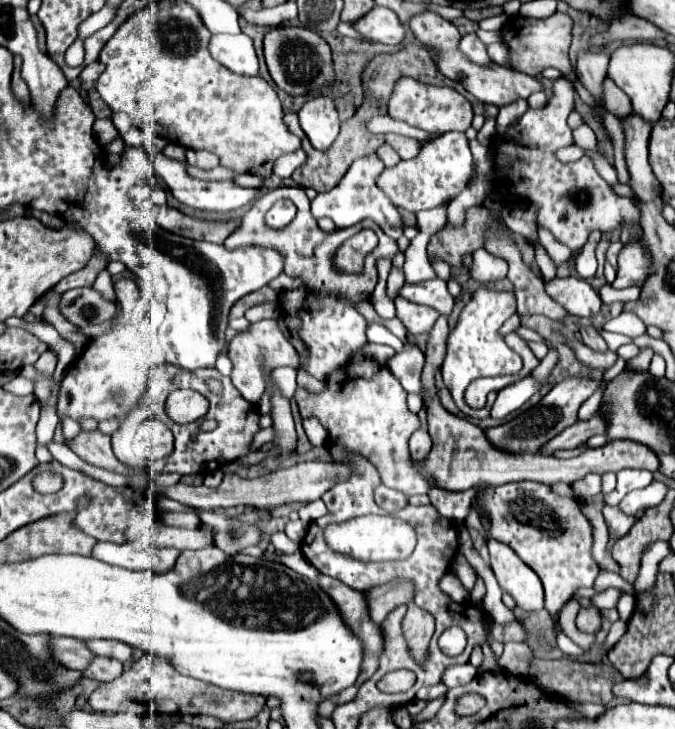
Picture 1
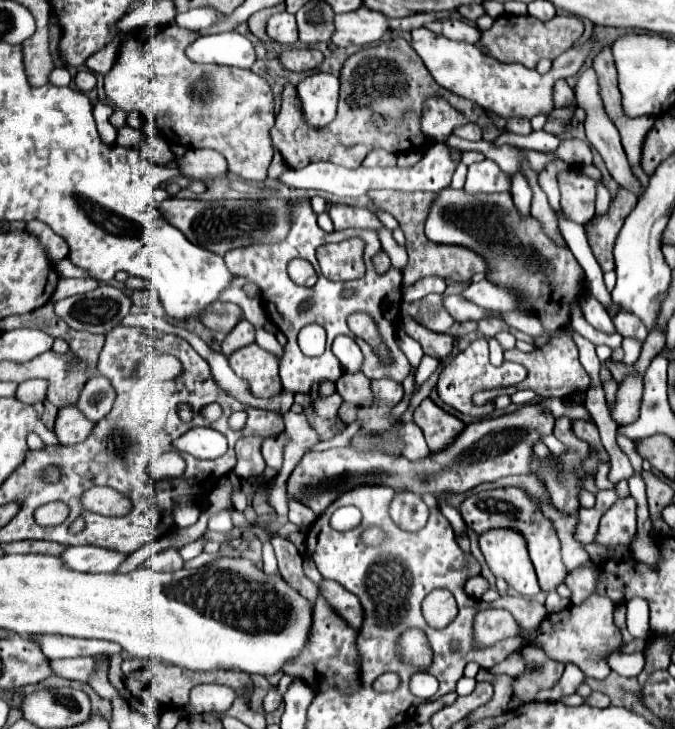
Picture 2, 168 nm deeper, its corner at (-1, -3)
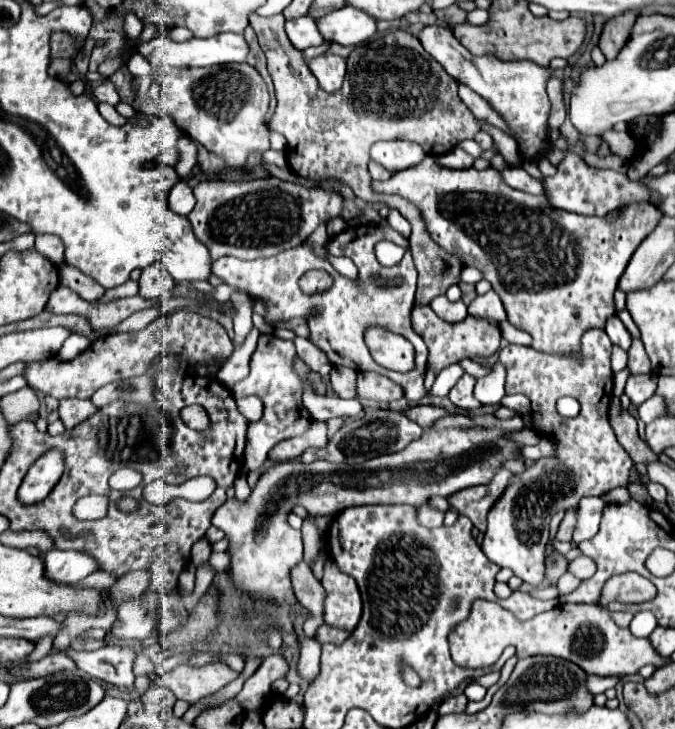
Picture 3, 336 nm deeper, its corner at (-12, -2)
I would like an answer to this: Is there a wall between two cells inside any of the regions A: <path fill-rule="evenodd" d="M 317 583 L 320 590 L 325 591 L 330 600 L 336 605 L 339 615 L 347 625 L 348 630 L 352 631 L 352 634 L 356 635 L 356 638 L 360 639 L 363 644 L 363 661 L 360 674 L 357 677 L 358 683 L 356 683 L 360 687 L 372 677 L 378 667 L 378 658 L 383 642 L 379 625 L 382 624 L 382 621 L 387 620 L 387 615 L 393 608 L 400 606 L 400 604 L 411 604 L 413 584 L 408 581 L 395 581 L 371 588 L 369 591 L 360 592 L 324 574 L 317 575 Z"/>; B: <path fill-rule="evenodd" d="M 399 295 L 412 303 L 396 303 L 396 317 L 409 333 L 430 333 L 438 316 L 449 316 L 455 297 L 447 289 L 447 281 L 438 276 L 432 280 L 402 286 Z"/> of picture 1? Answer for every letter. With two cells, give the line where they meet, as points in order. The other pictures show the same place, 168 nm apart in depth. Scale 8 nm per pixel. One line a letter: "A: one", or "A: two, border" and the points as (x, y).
A: two, border (365, 592), (367, 612), (369, 617), (378, 625)
B: two, border (412, 303), (427, 304), (439, 315)

